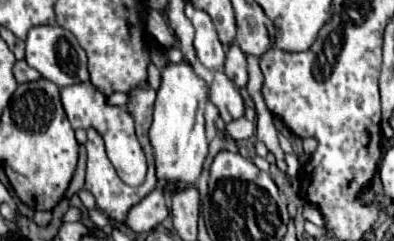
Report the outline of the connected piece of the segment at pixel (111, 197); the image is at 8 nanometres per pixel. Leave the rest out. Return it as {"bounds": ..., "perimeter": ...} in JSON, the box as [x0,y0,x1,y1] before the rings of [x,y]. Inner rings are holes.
{"bounds":[85,130,157,222],"perimeter":[[[87,130],[87,136],[89,136],[89,140],[87,140],[87,144],[85,144],[85,148],[87,148],[87,176],[85,176],[85,190],[91,190],[91,194],[93,194],[95,200],[97,200],[97,208],[99,208],[101,212],[105,212],[111,220],[121,222],[121,220],[125,218],[127,210],[129,210],[131,206],[135,206],[139,200],[143,200],[143,198],[145,198],[151,190],[155,190],[155,186],[157,186],[155,166],[153,166],[153,154],[147,152],[147,154],[149,154],[149,170],[147,170],[145,182],[143,182],[141,186],[135,186],[135,188],[133,188],[133,186],[127,186],[127,184],[115,174],[113,164],[109,162],[107,154],[105,154],[101,136],[99,136],[95,130]]]}

